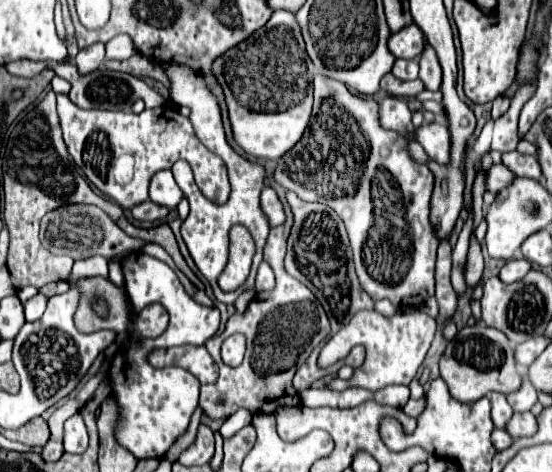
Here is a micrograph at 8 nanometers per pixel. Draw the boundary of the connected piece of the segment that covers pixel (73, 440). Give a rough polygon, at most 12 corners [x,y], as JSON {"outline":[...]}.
{"outline":[[81,413],[65,421],[65,451],[83,453],[87,435]]}

